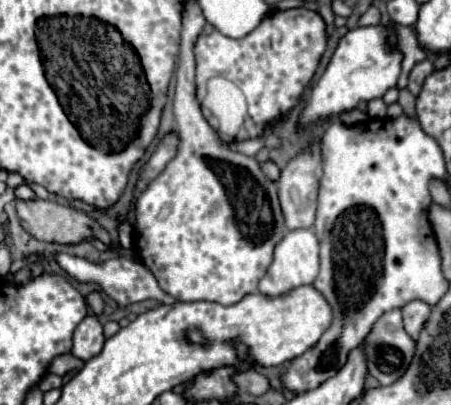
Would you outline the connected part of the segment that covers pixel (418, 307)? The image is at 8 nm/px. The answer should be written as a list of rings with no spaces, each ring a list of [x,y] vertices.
[[[409,301],[407,305],[401,307],[401,313],[403,313],[403,325],[405,325],[405,331],[417,339],[419,337],[419,331],[423,329],[425,321],[429,319],[429,313],[431,313],[431,307],[423,301]]]

